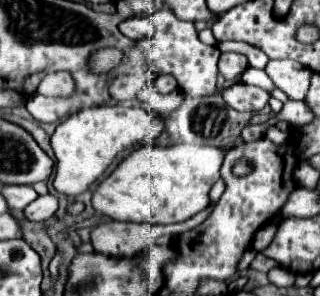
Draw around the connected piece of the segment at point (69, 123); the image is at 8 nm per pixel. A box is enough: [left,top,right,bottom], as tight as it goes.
[50,106,166,194]

